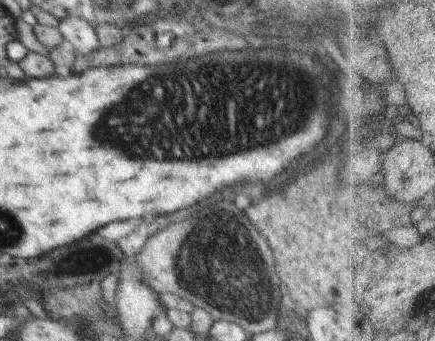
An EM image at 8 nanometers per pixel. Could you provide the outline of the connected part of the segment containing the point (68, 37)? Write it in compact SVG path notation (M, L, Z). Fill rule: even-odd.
M79 16L64 18L57 29L62 33L67 47L72 48L80 55L100 50L96 31L84 18L80 18Z

